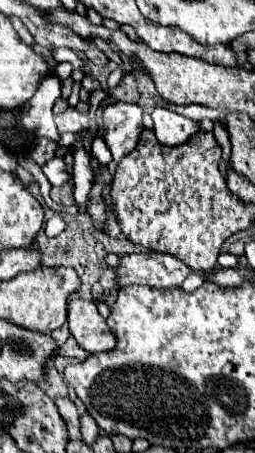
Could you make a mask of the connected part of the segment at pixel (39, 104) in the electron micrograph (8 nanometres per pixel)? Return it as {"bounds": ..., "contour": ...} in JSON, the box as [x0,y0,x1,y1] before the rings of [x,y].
{"bounds":[22,76,60,140],"contour":[[[56,76],[44,78],[34,98],[24,106],[22,126],[38,137],[58,140],[58,130],[52,114],[52,106],[58,98],[60,98],[60,80]]]}

